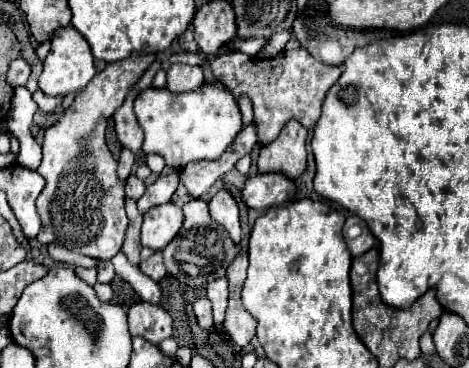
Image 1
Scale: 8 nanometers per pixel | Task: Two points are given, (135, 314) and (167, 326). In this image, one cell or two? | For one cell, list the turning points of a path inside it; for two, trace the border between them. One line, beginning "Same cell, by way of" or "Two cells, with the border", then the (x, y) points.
Same cell, by way of (135, 313), (147, 309)

